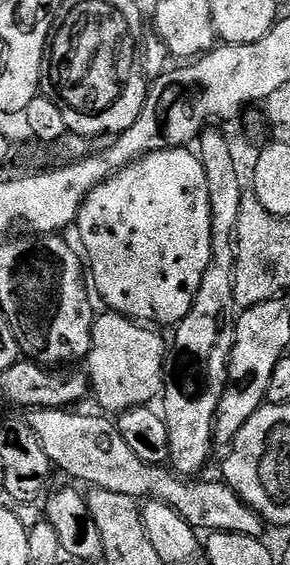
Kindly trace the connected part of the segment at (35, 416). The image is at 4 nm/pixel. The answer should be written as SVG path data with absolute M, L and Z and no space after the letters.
M40 408L29 413L28 419L32 430L36 430L36 438L40 438L40 446L44 446L44 454L48 454L51 465L62 472L67 472L74 480L83 480L90 488L112 490L112 494L128 494L135 498L159 500L172 506L196 530L211 532L231 532L232 534L248 534L261 537L264 521L256 514L256 510L248 507L243 500L221 479L202 480L203 478L183 478L177 472L161 464L144 462L124 442L117 423L105 415L85 416L82 410L64 408Z

